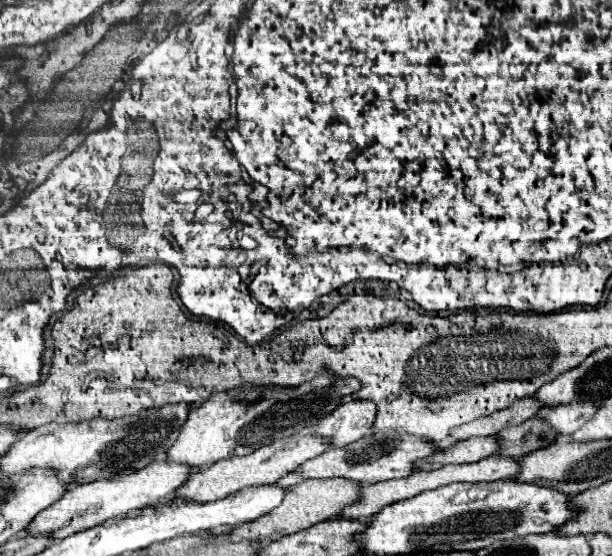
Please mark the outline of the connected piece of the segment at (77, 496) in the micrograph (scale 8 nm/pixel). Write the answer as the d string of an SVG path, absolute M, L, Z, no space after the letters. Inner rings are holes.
M156 459L144 469L138 469L136 473L124 473L124 477L112 477L104 481L92 481L92 483L80 483L72 487L60 501L56 501L52 507L44 509L24 531L24 535L50 535L52 539L64 539L68 535L74 535L82 529L90 529L94 525L102 525L104 521L116 521L128 515L134 509L150 507L158 503L160 499L176 493L184 481L192 475L194 467L190 465L176 465L174 461L162 461Z

